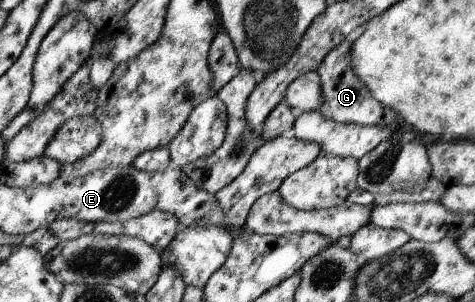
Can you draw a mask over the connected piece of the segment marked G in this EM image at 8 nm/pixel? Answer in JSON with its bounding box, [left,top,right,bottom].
[316,26,396,127]

